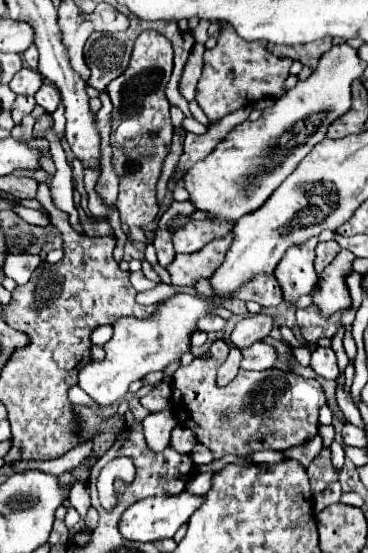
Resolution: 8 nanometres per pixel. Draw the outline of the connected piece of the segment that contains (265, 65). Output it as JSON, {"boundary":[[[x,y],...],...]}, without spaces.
{"boundary":[[[223,25],[217,45],[205,51],[205,67],[197,83],[195,101],[209,117],[209,121],[219,121],[239,107],[251,105],[253,101],[281,95],[283,81],[289,77],[291,63],[293,61],[287,57],[275,57],[269,53],[263,41],[241,41],[241,37],[233,33],[231,25]]]}

